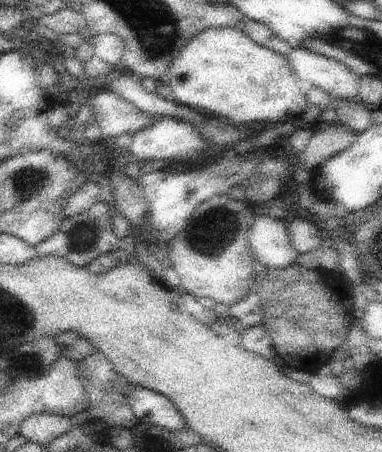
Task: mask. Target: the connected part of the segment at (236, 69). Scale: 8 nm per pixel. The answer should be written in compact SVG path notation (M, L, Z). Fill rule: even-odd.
M219 27L218 29L209 29L204 33L197 35L183 50L180 52L178 58L174 60L171 65L170 71L166 74L164 82L172 88L173 99L185 105L186 107L191 107L192 109L199 110L202 114L206 114L210 118L228 118L232 120L236 126L243 126L245 124L254 124L254 122L264 122L264 124L274 124L274 123L286 123L287 121L299 122L300 116L305 111L309 103L306 100L306 94L300 92L300 86L298 86L297 75L293 72L291 65L286 57L278 52L273 52L271 49L259 46L245 34L243 30L238 30L238 28L229 27Z

